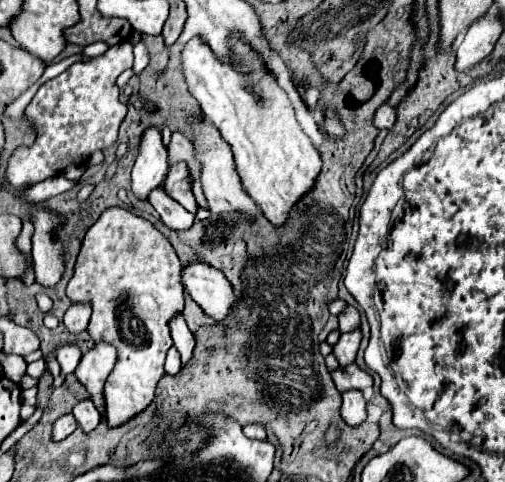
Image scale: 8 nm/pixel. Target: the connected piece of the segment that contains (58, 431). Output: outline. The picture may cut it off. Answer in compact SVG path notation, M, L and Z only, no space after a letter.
M65 414L65 416L61 416L61 418L57 418L57 420L55 420L51 438L53 438L55 442L65 440L65 438L75 430L75 428L77 428L77 422L73 420L73 414Z

